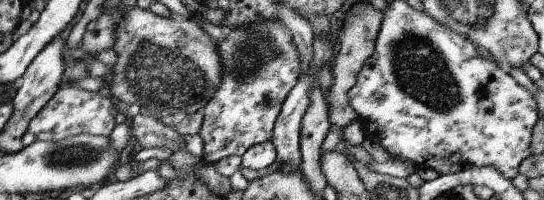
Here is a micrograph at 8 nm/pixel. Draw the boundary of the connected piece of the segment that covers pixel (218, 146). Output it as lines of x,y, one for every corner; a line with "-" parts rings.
261,19
257,23
250,24
249,29
244,28
246,26
242,26
241,29
230,29
225,32
223,41
216,42
221,65
221,83
212,98
201,109
203,119
198,131
203,144
201,159
207,163
214,164
227,156
240,157
253,144
269,141
281,103
299,77
299,63
297,63
299,59
297,59
295,47
279,20

